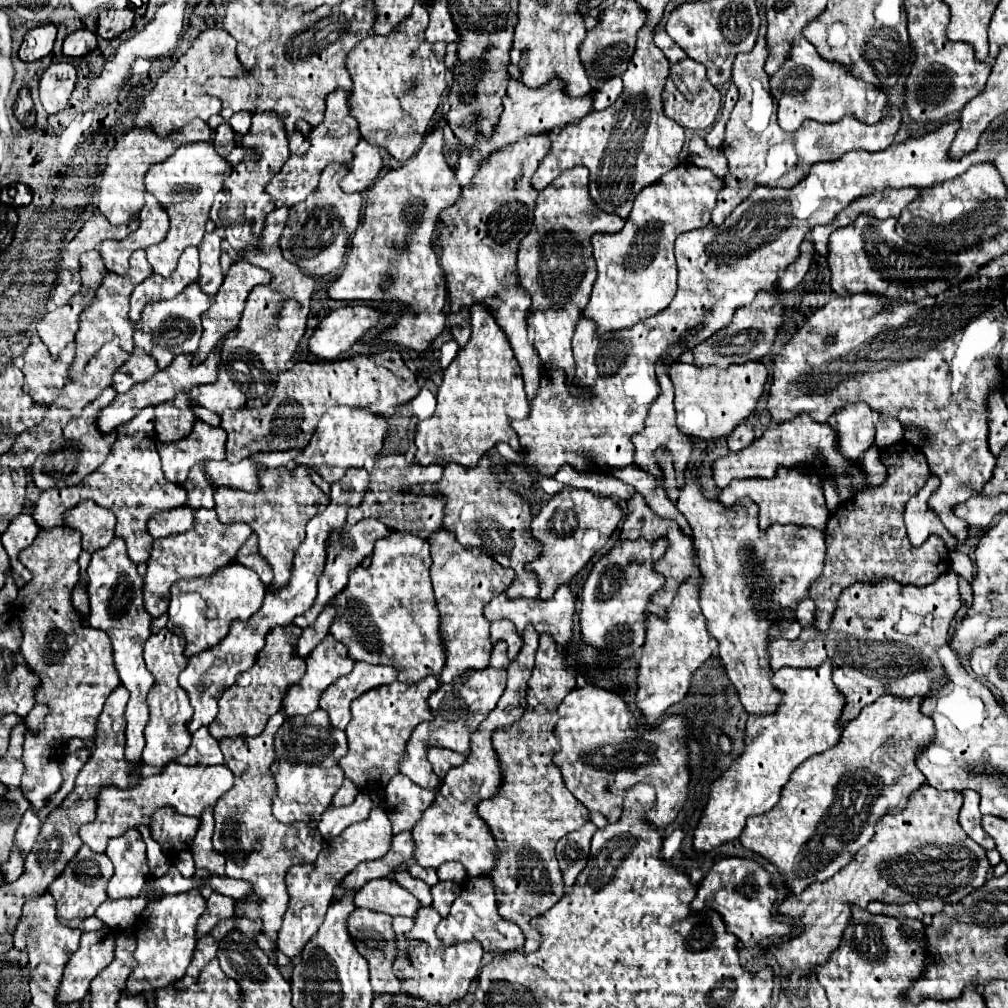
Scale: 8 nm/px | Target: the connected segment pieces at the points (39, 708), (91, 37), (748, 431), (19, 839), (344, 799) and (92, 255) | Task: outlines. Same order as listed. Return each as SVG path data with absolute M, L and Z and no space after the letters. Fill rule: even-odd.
M35 704L33 710L25 718L25 726L29 730L33 730L33 732L39 732L41 726L43 726L43 718L45 718L47 712L49 712L49 706L47 704Z
M81 28L73 34L69 34L63 42L63 54L67 56L85 56L89 52L93 52L97 46L97 36L87 30L87 28Z
M741 424L741 426L737 426L737 428L729 434L727 444L729 444L729 450L731 450L731 452L739 452L739 450L743 450L745 446L749 446L753 440L755 440L753 428Z
M27 810L23 814L23 820L21 820L17 834L15 834L15 846L21 848L23 856L27 856L29 850L33 848L33 842L37 840L37 834L39 834L39 828L41 828L41 820L37 818L37 814L33 814L33 810Z
M345 778L343 784L341 784L341 788L337 790L337 794L333 796L333 804L335 806L347 806L347 804L353 802L353 798L357 796L357 792L359 792L357 786L349 778Z
M97 250L85 252L79 262L81 262L81 282L83 282L83 290L87 290L87 288L95 288L97 290L101 286L103 276L107 274L107 268L105 268L105 264L101 260L101 254Z

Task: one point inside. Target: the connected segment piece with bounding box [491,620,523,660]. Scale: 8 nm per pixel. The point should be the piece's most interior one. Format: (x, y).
(500, 629)

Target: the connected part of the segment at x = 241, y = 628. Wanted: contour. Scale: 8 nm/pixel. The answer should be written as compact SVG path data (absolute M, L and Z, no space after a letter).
M351 468L347 470L347 474L331 484L331 502L327 506L325 512L317 514L317 518L313 518L313 522L309 522L307 526L307 538L303 540L303 544L297 548L295 560L293 560L293 574L289 580L289 586L285 586L285 590L277 590L277 594L273 594L271 590L267 590L265 594L265 602L263 606L249 618L249 622L233 622L233 626L229 628L227 638L223 638L221 644L203 650L201 654L195 654L189 658L187 668L179 674L179 682L181 688L187 690L191 702L193 702L193 720L189 722L191 730L195 732L201 726L209 726L213 722L213 718L217 716L217 702L221 698L221 694L233 686L233 682L237 680L237 676L245 670L249 670L263 644L265 644L265 636L269 630L273 630L275 626L287 626L293 622L295 616L307 612L317 596L317 580L323 574L325 568L325 556L327 556L327 542L333 530L343 528L347 522L347 510L353 506L359 506L363 502L363 496L369 488L369 472L365 468Z

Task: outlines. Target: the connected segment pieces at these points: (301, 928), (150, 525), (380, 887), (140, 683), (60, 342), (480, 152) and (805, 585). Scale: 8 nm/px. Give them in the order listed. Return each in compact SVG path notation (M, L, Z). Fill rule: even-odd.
M373 808L369 818L363 822L357 822L349 828L345 828L337 838L327 842L327 846L321 850L317 860L313 864L301 864L291 866L287 870L287 890L289 890L289 908L283 918L283 926L279 930L277 938L277 950L289 958L295 958L301 954L305 942L313 938L313 934L319 930L321 922L325 920L327 908L333 900L333 892L337 884L359 864L365 860L375 860L387 854L391 846L391 822L383 808Z
M181 506L177 510L167 510L161 514L155 514L149 522L147 522L147 530L153 538L163 538L169 534L179 534L185 530L193 528L193 508L189 506Z
M391 878L367 882L355 894L355 906L385 912L391 916L415 916L421 908L419 900Z
M115 538L107 548L101 548L93 554L91 564L87 568L87 576L89 576L89 586L87 586L89 624L109 634L113 642L115 668L119 672L121 684L131 692L131 698L125 708L125 720L127 720L125 758L129 758L129 762L137 762L141 760L141 750L145 746L143 728L149 720L149 708L145 698L155 682L151 672L145 668L145 660L143 660L143 644L151 636L151 620L153 620L143 606L143 576L137 572L135 562L127 556L123 538Z
M77 294L67 306L59 306L47 312L37 322L39 338L49 346L49 352L53 356L57 356L69 342L75 340L81 314L89 308L93 298L95 294Z
M521 72L509 74L509 84L507 84L507 96L503 98L503 114L499 118L499 124L495 126L495 134L491 140L479 138L475 148L469 148L471 156L475 160L479 158L487 158L489 154L519 142L531 134L541 134L541 132L549 132L555 126L565 126L565 124L573 124L581 118L585 118L587 114L593 112L593 92L585 94L581 98L569 96L565 90L565 82L561 78L551 78L547 84L539 86L539 88L529 88L523 84L521 80Z
M659 448L657 452L655 452L655 458L657 458L657 462L659 462L659 466L661 466L661 472L663 472L663 484L665 484L665 490L667 490L667 498L683 512L683 516L687 518L687 522L689 522L689 526L691 526L691 530L693 530L693 540L695 540L695 550L697 550L697 560L699 560L699 568L701 568L701 574L703 574L703 578L705 578L705 582L703 582L703 586L701 586L701 610L703 610L703 614L705 614L705 618L707 618L707 630L709 630L709 634L713 634L713 638L717 638L717 642L719 642L719 656L721 656L721 660L723 660L723 666L725 666L725 670L727 670L727 676L729 676L729 680L733 680L733 686L737 688L737 694L739 694L739 700L741 700L741 704L745 706L745 710L753 716L765 716L765 714L773 714L773 712L777 712L779 710L779 706L781 706L781 698L783 698L783 692L781 690L777 690L773 684L771 684L771 676L773 676L773 670L771 670L771 666L769 666L769 652L767 652L767 646L769 646L769 628L773 626L773 620L777 620L777 616L781 614L781 610L783 608L791 608L791 610L795 610L805 598L809 598L809 588L811 588L811 584L821 576L821 572L823 572L823 562L825 562L825 536L823 536L823 532L821 530L813 530L813 528L801 528L801 526L781 526L781 524L775 524L773 528L769 528L769 530L761 530L759 526L757 526L757 506L755 506L755 502L751 502L749 498L741 498L737 504L733 504L733 506L725 506L723 502L719 502L719 500L707 500L703 494L701 494L701 490L699 490L699 486L695 484L695 482L689 482L689 484L685 484L685 486L675 486L675 472L673 472L673 458L671 458L671 454L669 452L665 452L665 448Z

